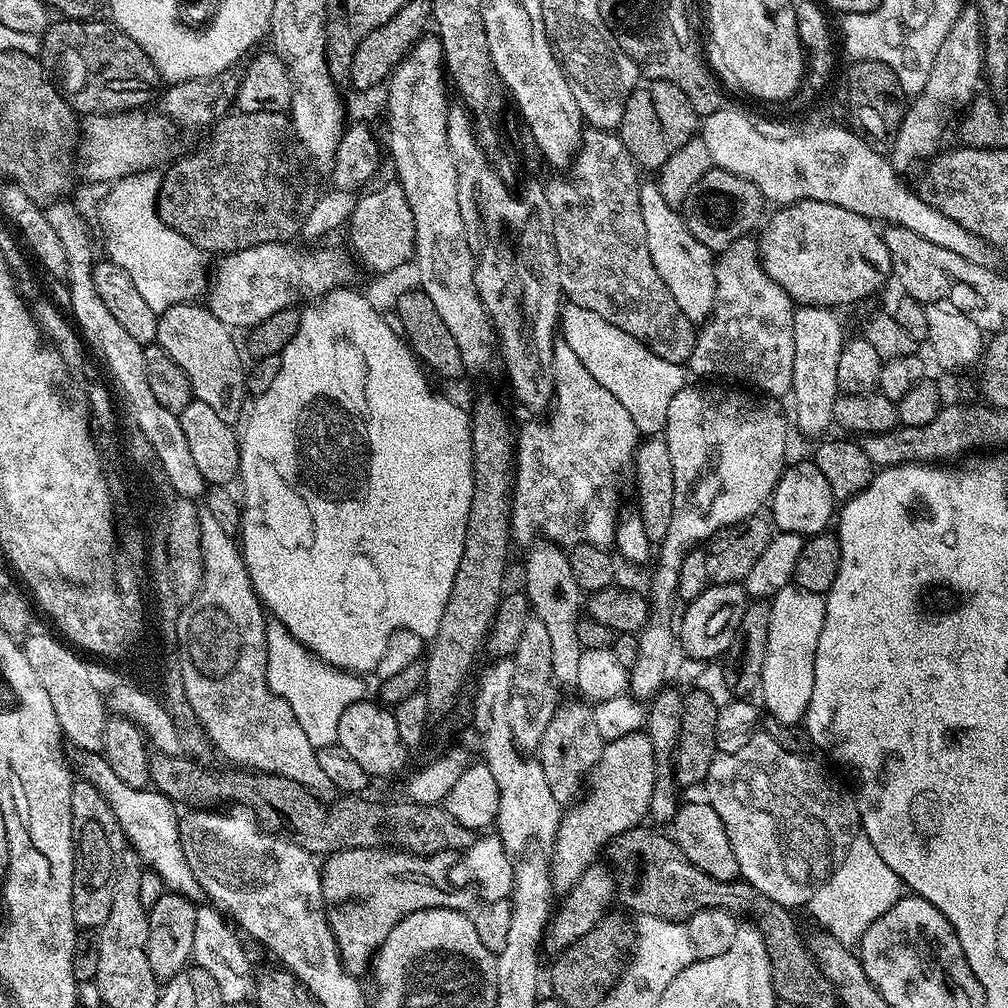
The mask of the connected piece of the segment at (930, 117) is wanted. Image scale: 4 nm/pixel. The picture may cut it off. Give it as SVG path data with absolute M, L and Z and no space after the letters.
M968 6L958 14L942 46L938 46L934 66L930 66L930 78L926 78L926 86L921 92L915 93L913 100L916 101L913 104L911 101L910 107L904 113L898 138L890 149L892 166L897 173L904 174L915 160L924 162L937 155L941 147L940 139L944 136L944 127L947 126L952 111L963 104L964 107L971 105L977 95L976 87L980 84L980 75L983 77L985 72L980 9Z

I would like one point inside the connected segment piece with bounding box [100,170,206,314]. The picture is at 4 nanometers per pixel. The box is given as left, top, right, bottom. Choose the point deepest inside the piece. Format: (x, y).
(168, 269)

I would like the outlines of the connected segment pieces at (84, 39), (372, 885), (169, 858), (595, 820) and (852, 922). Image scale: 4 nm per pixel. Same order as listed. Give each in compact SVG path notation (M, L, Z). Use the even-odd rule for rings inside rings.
M101 18L65 20L49 23L42 34L39 59L55 85L77 114L111 116L117 112L144 110L162 92L162 77L156 61L148 57L132 36Z
M361 848L358 854L355 851L335 851L323 861L320 868L322 898L324 906L327 908L329 926L332 928L333 934L336 936L338 954L341 956L341 966L345 968L352 976L363 977L363 972L370 968L370 961L373 959L374 953L379 949L380 943L386 938L386 934L390 934L390 930L394 930L394 926L411 912L417 912L422 908L458 908L461 910L467 909L468 903L471 902L473 893L468 890L452 890L456 892L447 892L446 889L440 888L440 883L443 880L447 881L450 876L450 860L444 854L432 854L427 858L420 860L408 860L409 853L404 850L395 850L396 852L380 852L376 848Z
M93 755L91 760L92 765L86 772L86 779L110 802L114 818L118 818L120 829L124 832L125 841L151 871L160 875L165 889L180 892L193 902L199 901L202 896L200 884L182 850L177 805L151 787L135 788L126 785L107 765L103 755Z
M639 730L617 740L607 741L588 775L582 799L573 803L561 817L555 850L551 855L552 887L563 894L592 864L597 863L600 851L611 841L631 828L641 827L643 816L649 815L650 798L654 794L657 758L647 731Z
M858 834L854 838L854 842L850 842L850 850L844 856L844 861L837 866L834 874L830 874L828 881L812 895L806 908L807 911L812 911L813 918L828 931L825 933L831 939L839 944L847 945L850 942L848 940L859 942L862 934L866 934L870 922L874 922L882 914L886 914L886 910L890 910L890 906L894 906L900 901L901 895L902 885L898 874L894 874L894 870L890 870L890 866L886 866L886 862L882 862L878 850L874 850L874 842L870 842L868 836Z

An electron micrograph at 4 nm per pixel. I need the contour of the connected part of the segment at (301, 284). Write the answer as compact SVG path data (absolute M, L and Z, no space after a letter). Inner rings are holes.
M292 242L263 244L221 255L220 265L206 288L208 311L230 330L251 330L266 322L270 314L278 314L278 310L315 302L329 292L355 285L352 283L356 280L358 264L343 247L312 246L309 252L299 252L294 245Z

